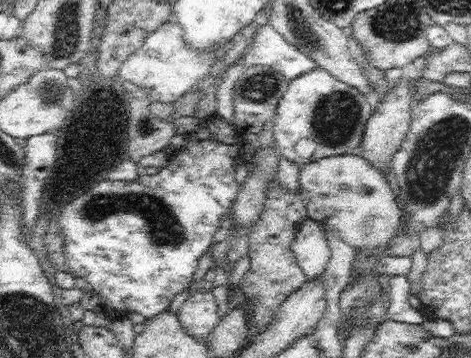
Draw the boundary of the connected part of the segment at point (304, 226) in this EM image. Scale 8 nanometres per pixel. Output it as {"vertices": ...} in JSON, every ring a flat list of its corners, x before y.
{"vertices":[[308,216,297,228,298,232,291,244,297,264,305,273,306,280,319,278,330,261,330,242,325,236,324,226]]}

